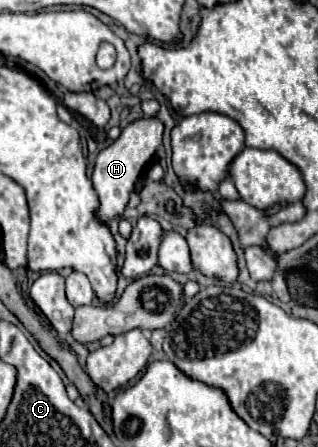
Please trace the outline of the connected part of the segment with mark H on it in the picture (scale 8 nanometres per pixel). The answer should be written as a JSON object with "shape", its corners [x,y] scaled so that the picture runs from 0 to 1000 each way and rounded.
{"shape":[[[491,260],[434,264],[384,291],[384,300],[365,318],[352,318],[340,331],[327,331],[308,345],[302,367],[296,367],[296,385],[289,385],[289,416],[314,443],[314,465],[308,465],[302,483],[321,497],[346,497],[352,488],[365,488],[390,474],[447,376],[491,345],[491,336],[509,322],[509,300],[516,300],[516,282]]]}

